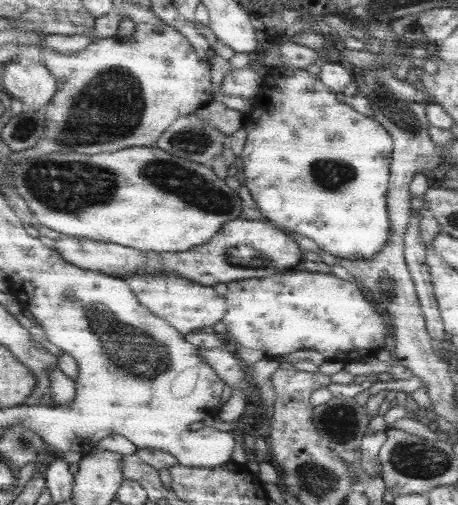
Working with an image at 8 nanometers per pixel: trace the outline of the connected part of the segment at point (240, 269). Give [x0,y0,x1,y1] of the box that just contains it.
[52,220,302,288]

